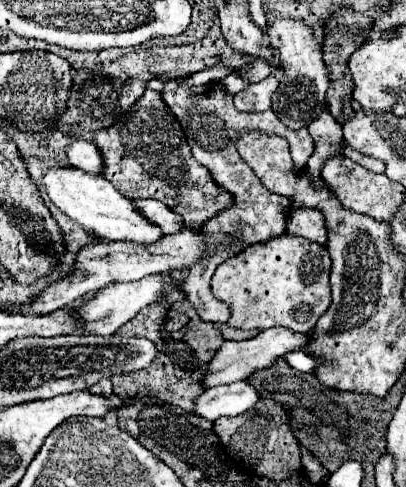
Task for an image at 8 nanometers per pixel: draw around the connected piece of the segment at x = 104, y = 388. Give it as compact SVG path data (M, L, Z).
M103 378L103 380L99 380L97 384L93 384L93 386L89 388L89 392L93 392L93 394L103 394L103 396L111 396L111 394L113 394L113 384L111 384L109 378Z

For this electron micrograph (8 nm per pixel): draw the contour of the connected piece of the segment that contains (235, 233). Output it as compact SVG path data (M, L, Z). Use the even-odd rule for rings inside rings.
M167 80L165 88L161 90L161 100L169 106L169 110L175 114L179 120L187 142L193 150L193 156L199 160L199 164L205 164L215 178L215 182L231 192L235 196L233 208L227 212L221 212L213 220L209 220L203 226L205 236L215 236L225 240L231 236L233 240L251 246L257 242L265 242L273 236L279 236L285 232L285 220L289 218L291 204L285 196L269 192L261 180L255 176L255 172L241 160L235 140L239 132L243 130L265 130L269 134L279 134L283 136L289 146L291 146L291 156L295 162L295 170L303 170L309 156L313 154L313 138L307 128L301 130L291 130L287 128L273 110L265 112L239 112L233 104L233 94L227 92L221 84L205 84L205 86L183 86L183 80ZM233 216L233 218L231 218Z

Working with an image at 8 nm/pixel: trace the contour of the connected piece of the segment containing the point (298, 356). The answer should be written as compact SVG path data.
M293 350L293 352L285 354L285 360L291 368L295 368L299 372L313 372L315 366L319 366L319 362L313 356L305 354L303 350Z

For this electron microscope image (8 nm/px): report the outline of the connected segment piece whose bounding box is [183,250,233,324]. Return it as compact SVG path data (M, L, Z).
M213 250L207 252L189 272L185 282L185 296L191 304L195 304L197 314L205 322L213 324L225 324L231 318L231 308L227 304L221 304L211 292L211 276L219 264L223 264L227 258L233 258L233 250Z

